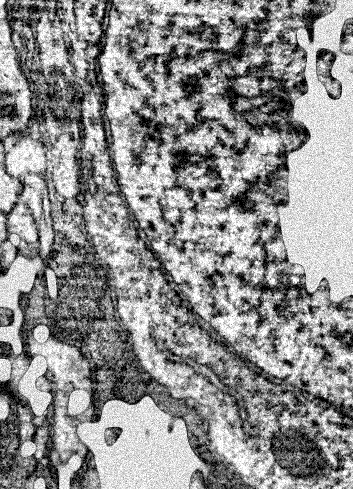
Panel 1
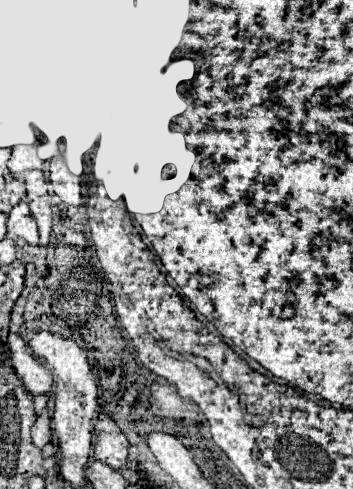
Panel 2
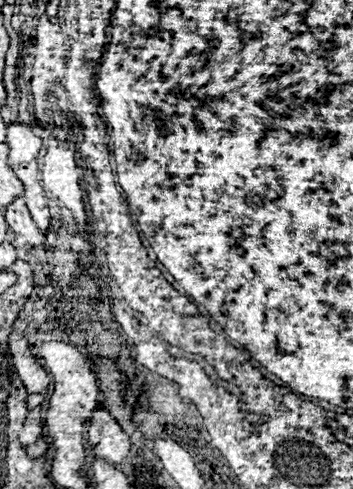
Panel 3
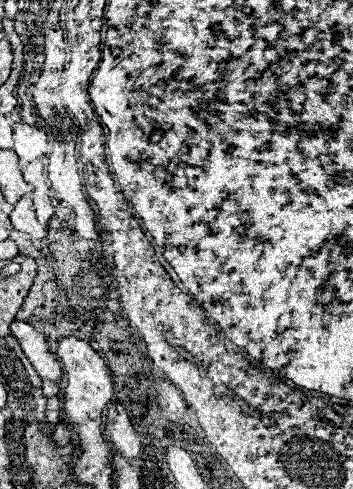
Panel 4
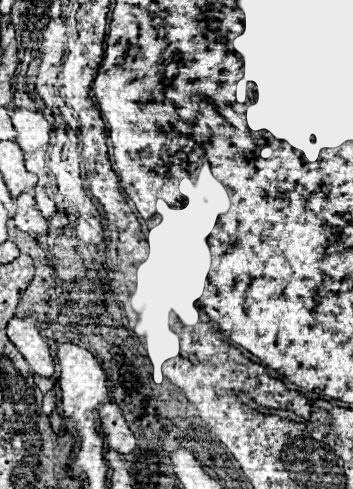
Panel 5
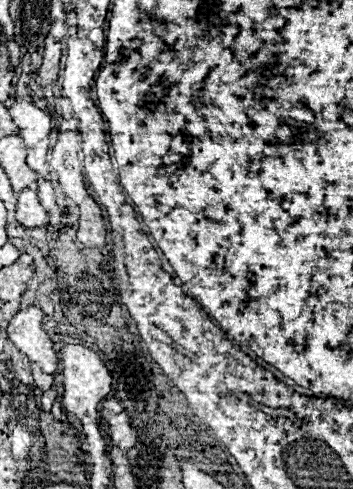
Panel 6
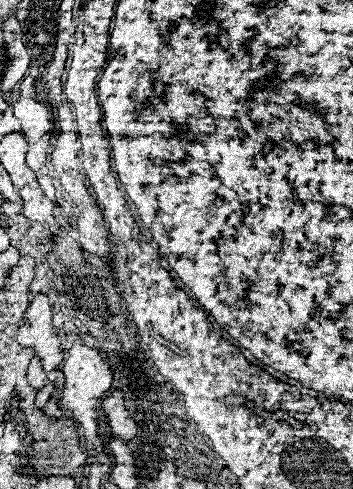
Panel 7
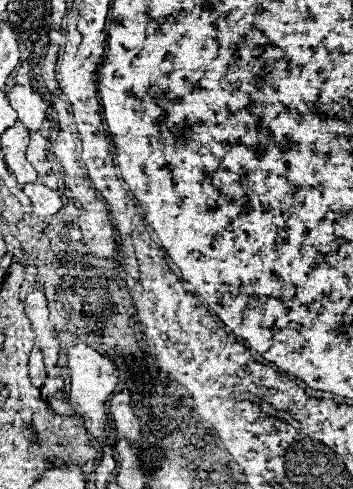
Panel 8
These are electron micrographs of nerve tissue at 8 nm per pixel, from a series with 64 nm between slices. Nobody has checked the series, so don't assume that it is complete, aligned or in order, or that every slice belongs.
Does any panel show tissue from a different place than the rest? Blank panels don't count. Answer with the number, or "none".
none

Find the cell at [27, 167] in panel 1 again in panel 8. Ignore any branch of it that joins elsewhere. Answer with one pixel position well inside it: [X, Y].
[32, 111]

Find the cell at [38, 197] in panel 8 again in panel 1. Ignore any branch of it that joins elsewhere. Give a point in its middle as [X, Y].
[21, 224]

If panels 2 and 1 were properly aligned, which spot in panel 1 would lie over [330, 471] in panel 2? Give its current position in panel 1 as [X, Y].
[330, 470]

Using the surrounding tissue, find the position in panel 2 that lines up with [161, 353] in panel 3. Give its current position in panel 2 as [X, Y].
[162, 354]

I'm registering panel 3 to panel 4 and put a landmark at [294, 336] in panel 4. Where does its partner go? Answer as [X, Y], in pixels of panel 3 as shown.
[294, 343]

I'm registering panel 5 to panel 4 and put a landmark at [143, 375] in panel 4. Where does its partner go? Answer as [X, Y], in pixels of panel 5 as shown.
[137, 378]

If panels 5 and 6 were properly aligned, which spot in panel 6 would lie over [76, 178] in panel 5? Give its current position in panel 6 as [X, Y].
[76, 178]

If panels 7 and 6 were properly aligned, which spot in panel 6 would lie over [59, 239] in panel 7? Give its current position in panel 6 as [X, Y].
[58, 239]

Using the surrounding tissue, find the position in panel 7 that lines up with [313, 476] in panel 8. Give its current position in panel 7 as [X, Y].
[315, 475]

